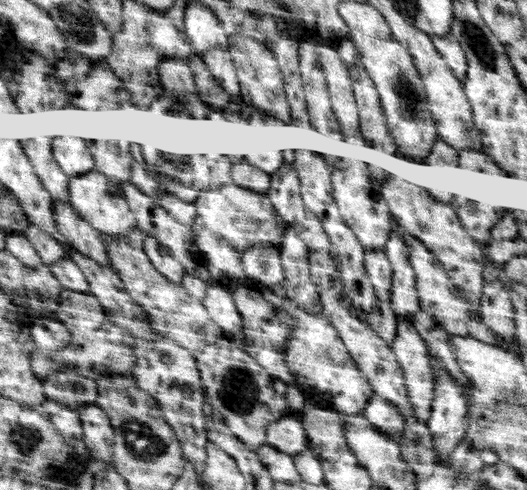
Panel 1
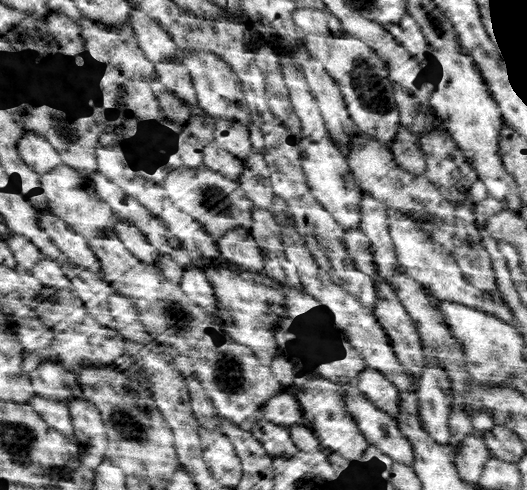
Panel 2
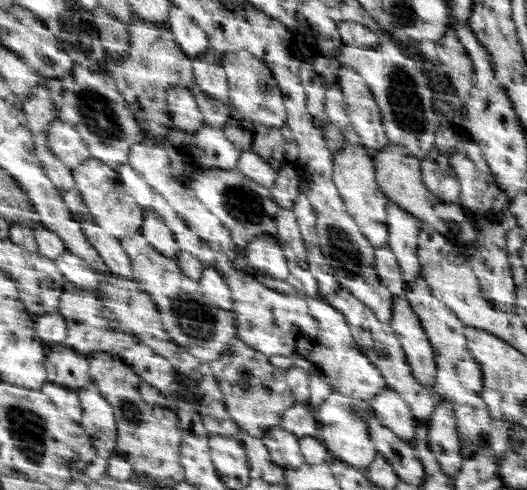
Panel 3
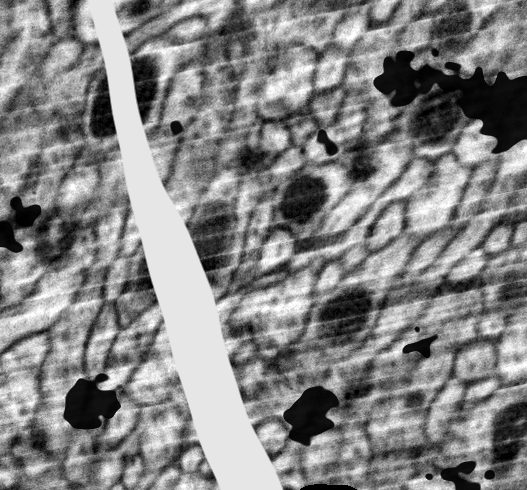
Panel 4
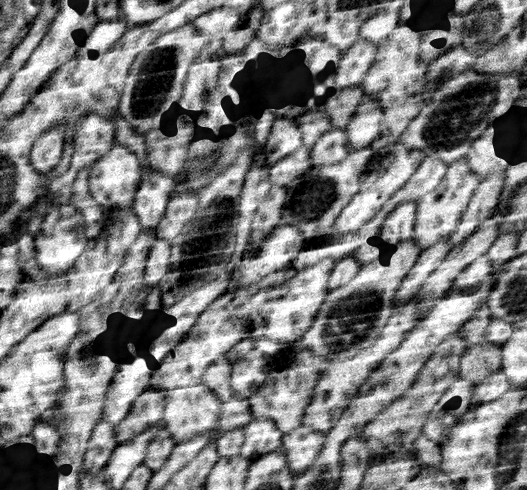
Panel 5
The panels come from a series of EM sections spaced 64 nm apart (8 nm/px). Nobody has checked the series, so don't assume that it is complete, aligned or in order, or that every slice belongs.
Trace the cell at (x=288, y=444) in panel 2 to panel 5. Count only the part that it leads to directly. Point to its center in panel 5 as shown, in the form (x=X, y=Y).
(x=259, y=439)

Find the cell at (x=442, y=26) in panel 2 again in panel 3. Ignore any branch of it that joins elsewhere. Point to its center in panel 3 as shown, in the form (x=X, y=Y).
(x=495, y=125)

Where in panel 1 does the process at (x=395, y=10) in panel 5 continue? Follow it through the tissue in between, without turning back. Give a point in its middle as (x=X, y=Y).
(x=206, y=32)

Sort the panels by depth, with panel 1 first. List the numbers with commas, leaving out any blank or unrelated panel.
1, 2, 3, 4, 5

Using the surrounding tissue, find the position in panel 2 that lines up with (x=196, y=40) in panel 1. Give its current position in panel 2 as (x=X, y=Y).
(x=152, y=55)

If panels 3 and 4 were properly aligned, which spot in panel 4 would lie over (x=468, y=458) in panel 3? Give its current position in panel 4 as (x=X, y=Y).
(x=55, y=459)

